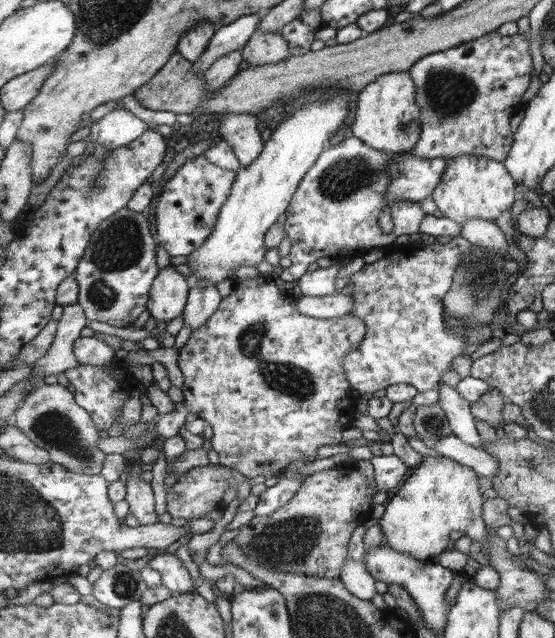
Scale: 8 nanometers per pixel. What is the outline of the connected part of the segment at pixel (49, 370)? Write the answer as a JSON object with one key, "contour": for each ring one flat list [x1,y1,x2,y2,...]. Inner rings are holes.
{"contour":[[67,305,63,309,63,315,58,320,56,334,49,347,48,353,38,359,31,367,32,390,43,384,43,378,48,375,61,373,73,367,78,367,76,355,73,353,73,344,81,337,81,329,89,321,84,310,78,305]]}

